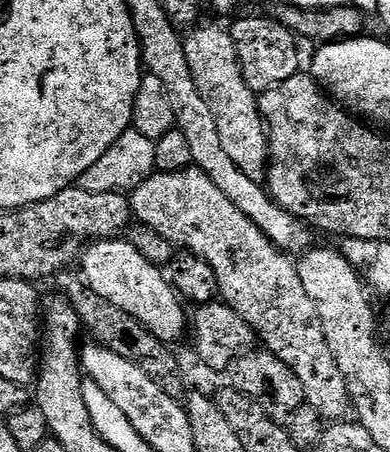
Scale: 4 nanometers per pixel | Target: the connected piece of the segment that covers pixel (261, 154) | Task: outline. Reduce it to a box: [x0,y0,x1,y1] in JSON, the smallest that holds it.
[183,25,269,172]

